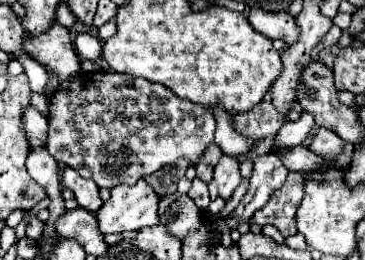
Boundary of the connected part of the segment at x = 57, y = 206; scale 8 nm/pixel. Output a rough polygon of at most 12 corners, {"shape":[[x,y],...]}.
{"shape":[[32,147],[28,173],[50,197],[50,219],[44,233],[54,219],[64,213],[58,163],[46,147]]}

